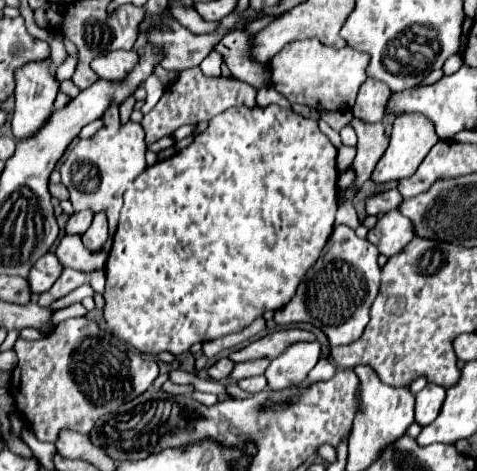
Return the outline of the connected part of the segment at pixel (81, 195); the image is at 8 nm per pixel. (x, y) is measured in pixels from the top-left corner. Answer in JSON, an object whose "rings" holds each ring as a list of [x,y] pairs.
{"rings":[[[110,103],[108,111],[102,117],[102,127],[90,139],[80,139],[72,151],[68,153],[66,161],[60,167],[62,183],[70,191],[70,203],[74,211],[92,209],[94,213],[106,211],[110,223],[110,235],[116,231],[118,215],[122,209],[122,195],[128,185],[146,169],[146,143],[144,143],[144,129],[140,123],[128,121],[120,123],[118,103]]]}

